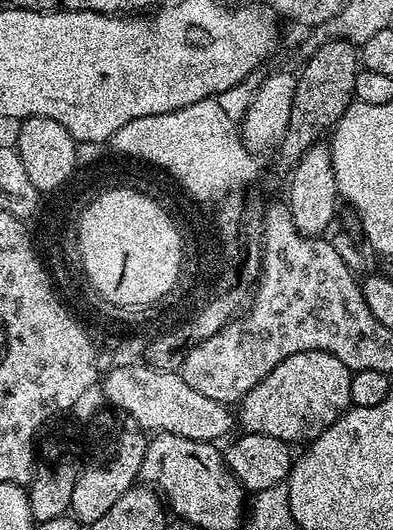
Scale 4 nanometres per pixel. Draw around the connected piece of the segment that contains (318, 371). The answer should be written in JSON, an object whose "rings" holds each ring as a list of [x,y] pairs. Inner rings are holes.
{"rings":[[[309,350],[282,360],[237,404],[237,420],[244,433],[272,435],[288,442],[310,442],[352,407],[349,382],[352,372],[333,354]],[[239,408],[239,412],[238,412]],[[243,424],[243,427],[242,427]]]}

